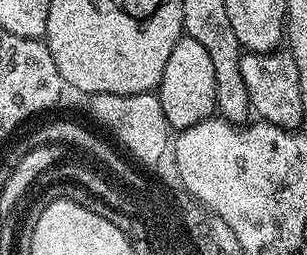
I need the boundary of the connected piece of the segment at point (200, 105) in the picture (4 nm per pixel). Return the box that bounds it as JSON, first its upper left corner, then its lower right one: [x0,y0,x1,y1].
[155,35,217,129]

